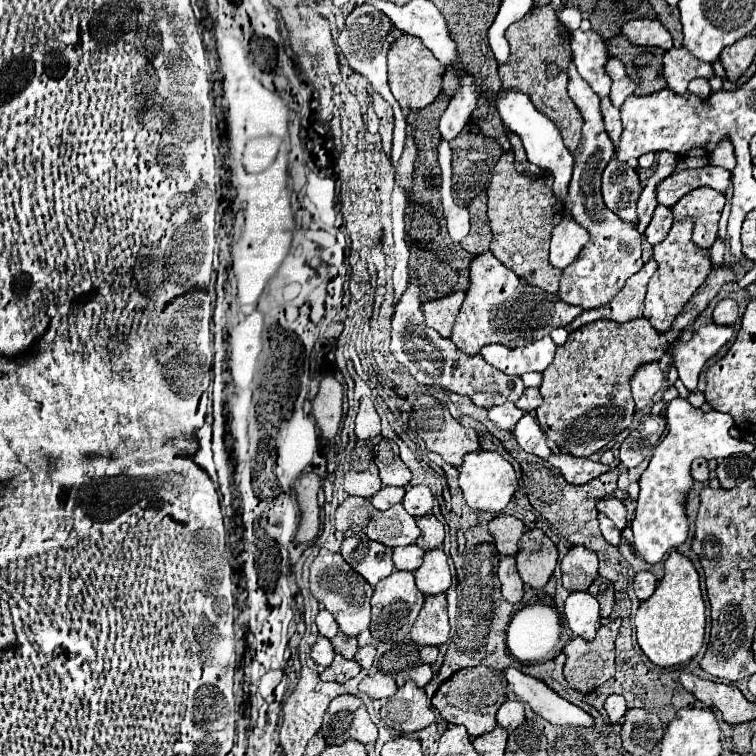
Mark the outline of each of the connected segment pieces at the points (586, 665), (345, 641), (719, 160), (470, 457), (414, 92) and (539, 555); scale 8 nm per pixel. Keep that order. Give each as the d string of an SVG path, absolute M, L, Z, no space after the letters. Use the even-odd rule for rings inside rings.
M614 619L598 629L594 641L584 641L576 637L564 645L564 653L566 653L564 677L572 689L580 693L592 693L596 687L600 687L614 675L614 639L618 635L618 629L620 629L620 619Z
M342 631L332 639L332 645L334 645L334 651L344 655L346 659L354 659L356 651L358 651L358 641L356 637L346 637Z
M728 141L720 143L714 153L710 155L710 165L718 165L718 167L724 167L728 171L734 169L734 151L732 151L732 145Z
M478 449L476 453L468 453L464 463L460 465L458 485L462 489L462 495L464 495L466 503L472 509L500 513L508 505L508 501L512 499L514 491L518 489L518 479L516 479L514 467L500 453Z
M400 35L394 41L394 45L390 45L390 49L388 49L388 81L390 81L392 93L402 109L412 111L412 109L422 109L422 107L430 105L440 93L442 75L444 75L444 67L436 61L436 57L430 53L430 49L426 49L422 45L422 41L418 37Z
M530 529L520 537L516 569L526 585L534 589L544 587L552 577L556 561L558 561L558 549L542 533L542 529Z

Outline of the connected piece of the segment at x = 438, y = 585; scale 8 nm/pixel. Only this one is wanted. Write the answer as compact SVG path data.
M442 549L426 551L424 553L424 563L416 569L414 579L416 579L416 587L424 595L444 593L450 587L450 581L452 581L450 567L448 567L444 551Z

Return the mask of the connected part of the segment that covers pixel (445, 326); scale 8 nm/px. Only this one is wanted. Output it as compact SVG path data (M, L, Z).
M456 291L446 297L422 303L422 313L426 317L426 325L436 329L442 337L448 337L462 301L464 301L464 293Z

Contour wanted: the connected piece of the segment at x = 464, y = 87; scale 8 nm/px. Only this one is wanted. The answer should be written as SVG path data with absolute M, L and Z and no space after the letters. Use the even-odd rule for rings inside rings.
M460 77L460 85L458 85L456 93L450 97L448 107L440 117L438 129L440 129L442 139L452 141L464 129L464 125L469 123L472 111L478 107L478 99L480 99L480 91L478 91L474 79Z

